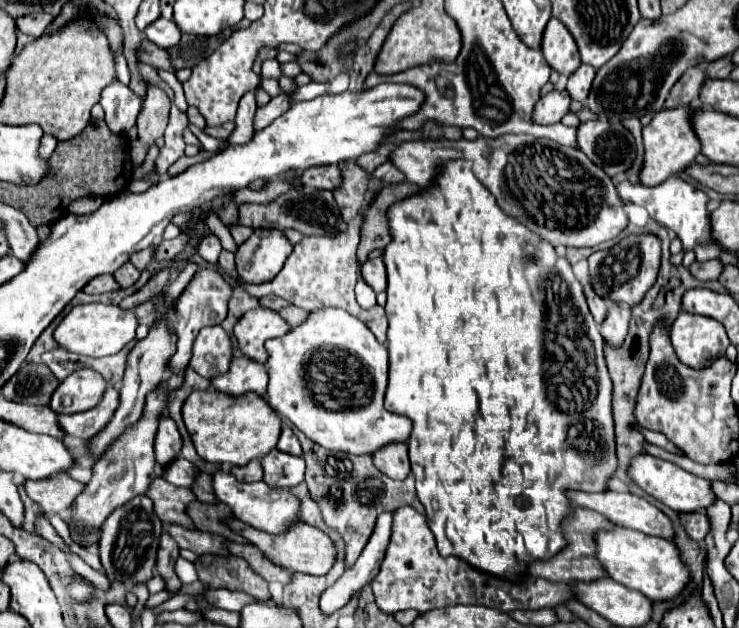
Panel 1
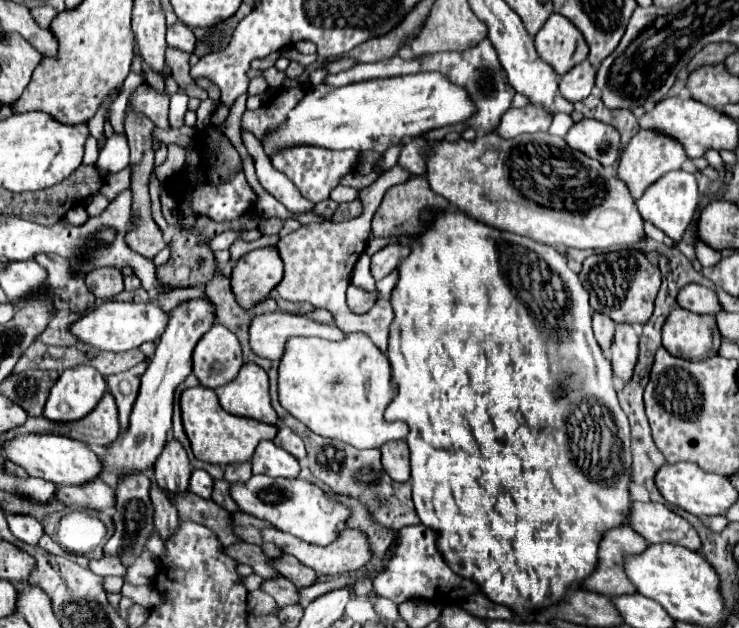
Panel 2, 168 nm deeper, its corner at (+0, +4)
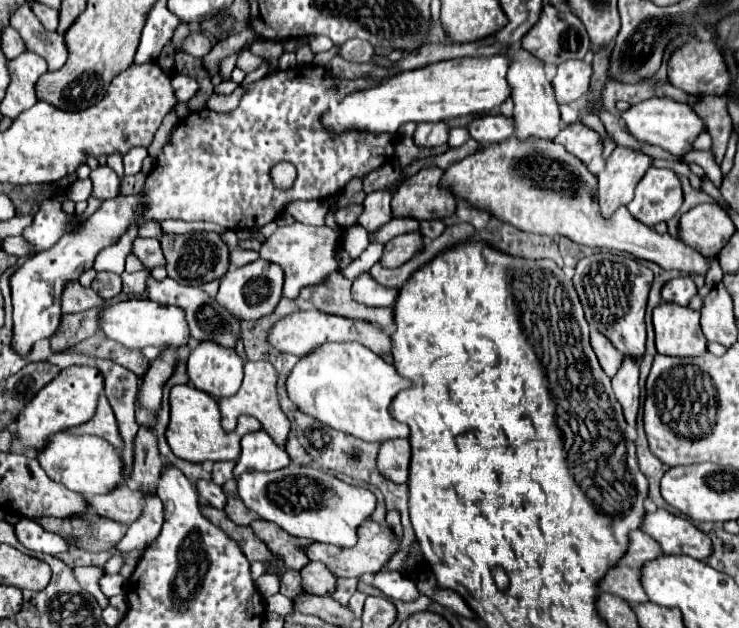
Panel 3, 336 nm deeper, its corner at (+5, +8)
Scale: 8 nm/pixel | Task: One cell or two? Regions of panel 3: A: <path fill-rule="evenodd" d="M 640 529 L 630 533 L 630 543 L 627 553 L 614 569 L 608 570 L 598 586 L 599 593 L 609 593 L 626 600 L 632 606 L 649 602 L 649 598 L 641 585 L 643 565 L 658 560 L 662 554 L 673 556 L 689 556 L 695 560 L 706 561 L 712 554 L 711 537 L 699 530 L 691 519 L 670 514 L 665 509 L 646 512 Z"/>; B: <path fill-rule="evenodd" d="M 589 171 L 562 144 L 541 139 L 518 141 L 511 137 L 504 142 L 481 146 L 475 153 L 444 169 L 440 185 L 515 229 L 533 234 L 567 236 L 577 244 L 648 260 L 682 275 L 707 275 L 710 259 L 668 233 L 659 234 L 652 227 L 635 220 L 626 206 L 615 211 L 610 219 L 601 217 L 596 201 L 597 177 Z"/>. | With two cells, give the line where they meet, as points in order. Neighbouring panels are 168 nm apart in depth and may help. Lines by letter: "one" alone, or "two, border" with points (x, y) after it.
A: two, border (639, 529), (648, 533), (659, 544), (663, 553)
B: one

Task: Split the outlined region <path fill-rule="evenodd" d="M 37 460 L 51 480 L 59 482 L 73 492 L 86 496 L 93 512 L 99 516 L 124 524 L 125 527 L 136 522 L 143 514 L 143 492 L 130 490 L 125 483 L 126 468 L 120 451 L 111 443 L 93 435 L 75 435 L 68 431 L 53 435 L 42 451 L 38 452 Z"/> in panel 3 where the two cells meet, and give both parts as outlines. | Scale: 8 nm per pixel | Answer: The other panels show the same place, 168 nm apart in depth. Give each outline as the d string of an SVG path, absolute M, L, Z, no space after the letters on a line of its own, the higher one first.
M58 432L58 435L49 439L46 448L38 452L37 460L51 480L86 497L114 492L117 487L122 487L127 479L120 451L100 436Z
M126 483L122 487L117 487L114 492L86 497L86 499L93 512L124 524L126 528L136 522L144 510L143 492L130 490Z

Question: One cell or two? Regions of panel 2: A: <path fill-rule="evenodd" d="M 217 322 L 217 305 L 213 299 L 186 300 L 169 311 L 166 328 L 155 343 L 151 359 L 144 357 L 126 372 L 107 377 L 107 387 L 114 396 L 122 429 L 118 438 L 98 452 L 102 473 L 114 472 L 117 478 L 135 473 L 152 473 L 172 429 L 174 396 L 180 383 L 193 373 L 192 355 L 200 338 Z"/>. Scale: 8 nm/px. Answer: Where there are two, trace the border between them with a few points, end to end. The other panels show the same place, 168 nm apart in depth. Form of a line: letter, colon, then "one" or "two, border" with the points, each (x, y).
A: two, border (150, 359), (140, 376), (138, 391), (128, 416), (128, 423), (122, 428)

